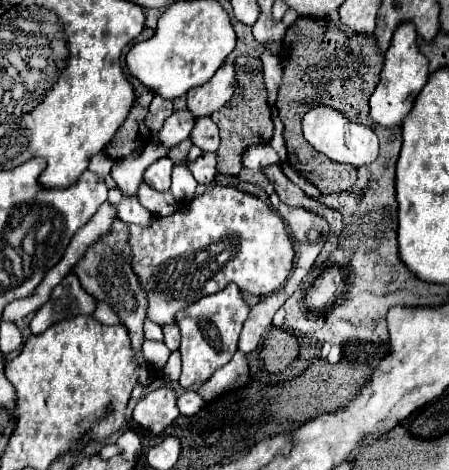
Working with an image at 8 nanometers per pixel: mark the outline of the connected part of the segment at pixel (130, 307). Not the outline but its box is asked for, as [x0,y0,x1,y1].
[72,231,146,351]

